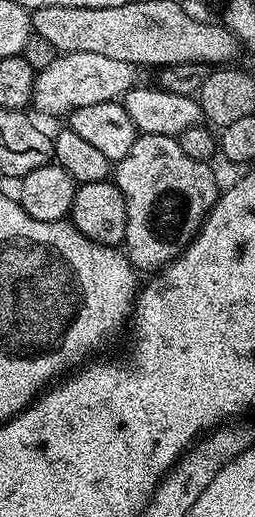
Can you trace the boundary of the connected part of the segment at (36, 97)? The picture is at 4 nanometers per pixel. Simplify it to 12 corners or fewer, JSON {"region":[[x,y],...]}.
{"region":[[106,55],[55,56],[32,105],[63,115],[125,96],[139,66]]}

